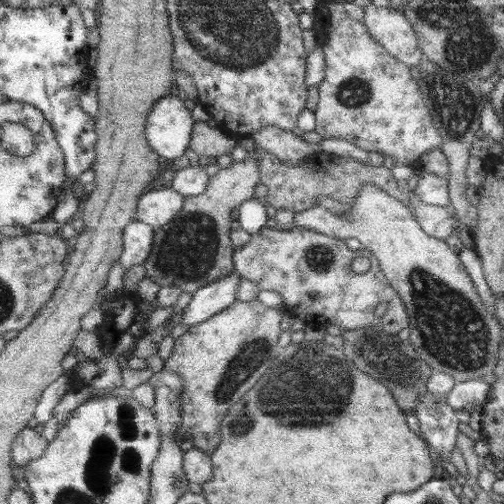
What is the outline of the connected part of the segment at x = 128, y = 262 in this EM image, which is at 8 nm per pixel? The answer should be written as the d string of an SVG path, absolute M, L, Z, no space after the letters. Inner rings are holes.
M134 221L125 228L124 249L120 262L126 270L131 266L143 265L152 254L155 229L149 224Z

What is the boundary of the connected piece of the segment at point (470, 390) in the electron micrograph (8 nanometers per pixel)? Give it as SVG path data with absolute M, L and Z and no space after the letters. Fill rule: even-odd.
M473 379L454 381L451 390L446 394L445 403L459 414L465 404L476 402L477 405L483 406L489 399L490 384L481 381L481 379Z

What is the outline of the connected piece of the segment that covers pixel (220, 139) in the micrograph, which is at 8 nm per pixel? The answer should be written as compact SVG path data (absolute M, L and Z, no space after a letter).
M196 121L193 124L192 142L189 150L193 150L197 156L219 157L231 155L233 147L237 145L236 140L227 136L217 128L209 128L206 123Z

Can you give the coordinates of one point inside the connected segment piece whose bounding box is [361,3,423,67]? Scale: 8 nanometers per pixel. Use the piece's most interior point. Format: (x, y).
(388, 26)

